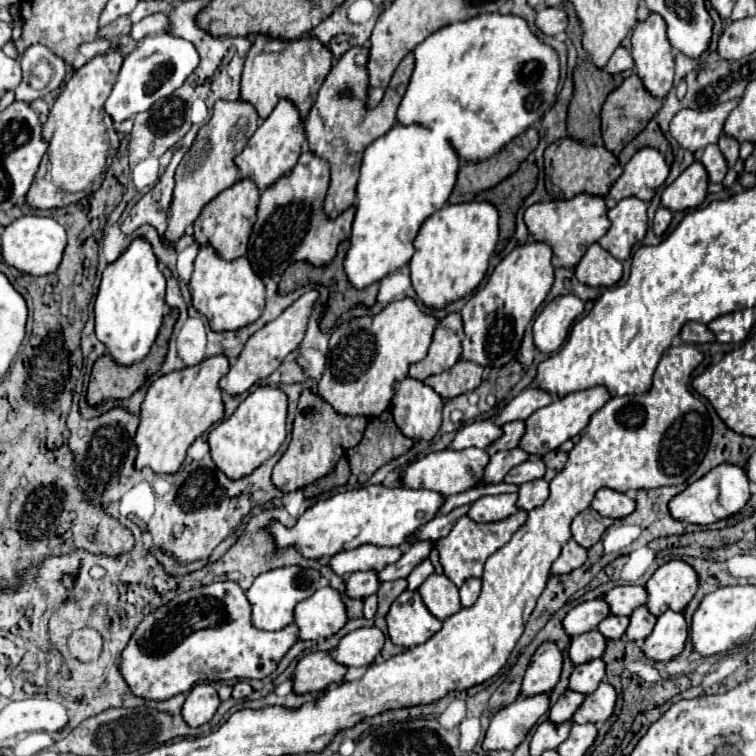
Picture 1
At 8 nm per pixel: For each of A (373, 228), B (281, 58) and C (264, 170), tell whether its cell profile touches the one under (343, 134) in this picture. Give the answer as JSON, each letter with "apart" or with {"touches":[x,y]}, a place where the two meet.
{"A":{"touches":[361,161]},"B":{"touches":[317,92]},"C":{"touches":[304,133]}}

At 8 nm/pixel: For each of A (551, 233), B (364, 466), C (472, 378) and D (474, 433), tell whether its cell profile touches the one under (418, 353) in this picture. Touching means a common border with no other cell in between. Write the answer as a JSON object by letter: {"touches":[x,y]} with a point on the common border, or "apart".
{"A":"apart","B":{"touches":[380,414]},"C":"apart","D":"apart"}

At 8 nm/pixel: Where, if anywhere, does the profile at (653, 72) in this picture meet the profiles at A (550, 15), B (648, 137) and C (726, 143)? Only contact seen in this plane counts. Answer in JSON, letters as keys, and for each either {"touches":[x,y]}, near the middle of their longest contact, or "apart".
{"A":"apart","B":"apart","C":"apart"}

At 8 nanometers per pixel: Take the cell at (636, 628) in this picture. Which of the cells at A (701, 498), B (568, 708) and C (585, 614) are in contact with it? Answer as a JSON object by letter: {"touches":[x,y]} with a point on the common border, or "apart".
{"A":"apart","B":"apart","C":"apart"}

